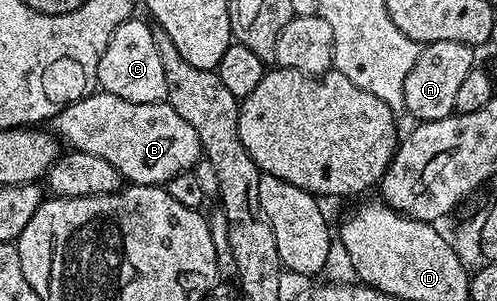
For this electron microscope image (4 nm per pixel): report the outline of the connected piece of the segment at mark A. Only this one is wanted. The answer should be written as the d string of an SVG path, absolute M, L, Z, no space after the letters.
M453 40L426 43L417 56L417 64L413 64L413 68L409 68L409 76L405 76L403 110L419 122L448 118L454 111L459 85L465 81L471 67L476 65L475 54L472 47Z

